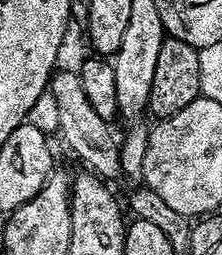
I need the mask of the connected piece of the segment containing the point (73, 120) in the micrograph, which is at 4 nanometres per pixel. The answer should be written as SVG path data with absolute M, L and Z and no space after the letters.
M54 72L50 78L49 91L57 101L59 112L58 134L66 145L85 163L92 172L103 179L120 176L120 146L117 139L111 137L110 124L96 114L86 92L83 91L81 76L78 72Z

